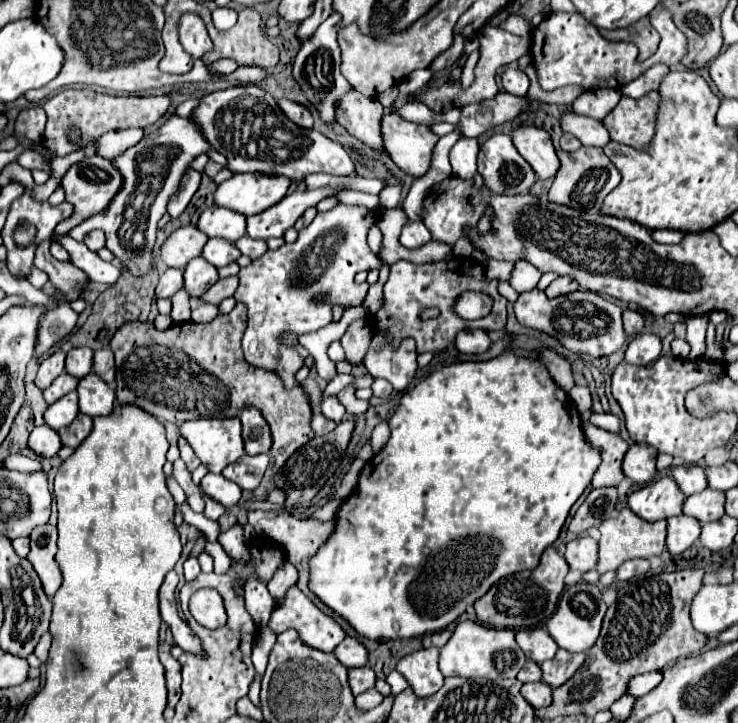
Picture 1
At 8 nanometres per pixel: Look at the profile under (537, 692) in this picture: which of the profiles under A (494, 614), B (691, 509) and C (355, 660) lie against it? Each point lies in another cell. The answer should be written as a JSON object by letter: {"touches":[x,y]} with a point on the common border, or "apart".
{"A":"apart","B":"apart","C":"apart"}

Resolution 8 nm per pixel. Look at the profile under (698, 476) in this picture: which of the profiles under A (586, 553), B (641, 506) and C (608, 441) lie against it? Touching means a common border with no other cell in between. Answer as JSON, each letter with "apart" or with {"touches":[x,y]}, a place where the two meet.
{"A":"apart","B":{"touches":[679,487]},"C":"apart"}

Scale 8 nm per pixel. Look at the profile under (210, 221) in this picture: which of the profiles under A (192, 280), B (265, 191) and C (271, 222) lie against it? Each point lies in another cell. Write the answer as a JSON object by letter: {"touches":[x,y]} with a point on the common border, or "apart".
{"A":"apart","B":{"touches":[231,209]},"C":{"touches":[245,226]}}

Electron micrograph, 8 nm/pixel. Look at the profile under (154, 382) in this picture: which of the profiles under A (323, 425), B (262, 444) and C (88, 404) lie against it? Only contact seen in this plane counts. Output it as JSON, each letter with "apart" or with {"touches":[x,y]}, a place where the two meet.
{"A":{"touches":[311,426]},"B":{"touches":[265,421]},"C":{"touches":[114,395]}}

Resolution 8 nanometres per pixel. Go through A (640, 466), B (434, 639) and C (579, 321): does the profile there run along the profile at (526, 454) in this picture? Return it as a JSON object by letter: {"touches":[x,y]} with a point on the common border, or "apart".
{"A":"apart","B":{"touches":[434,631]},"C":"apart"}

